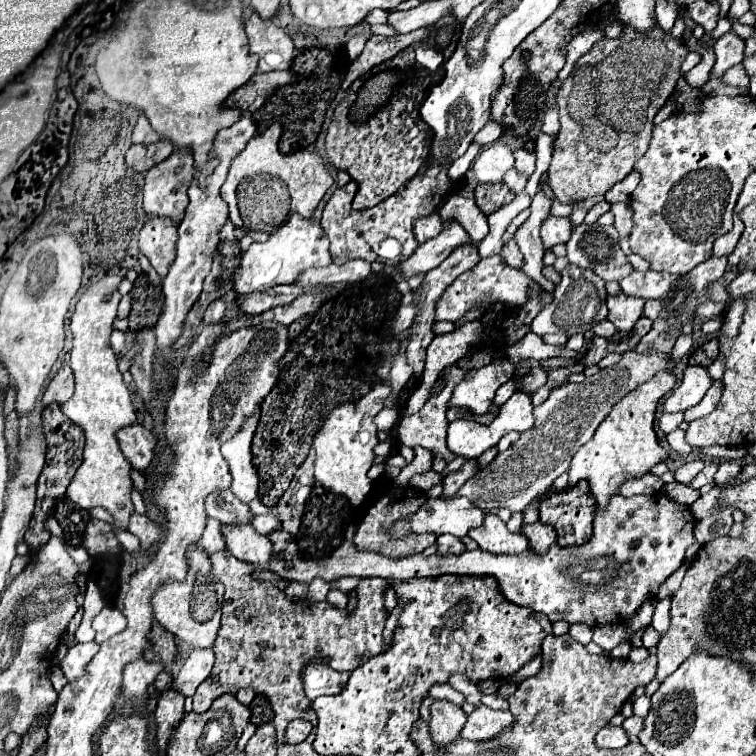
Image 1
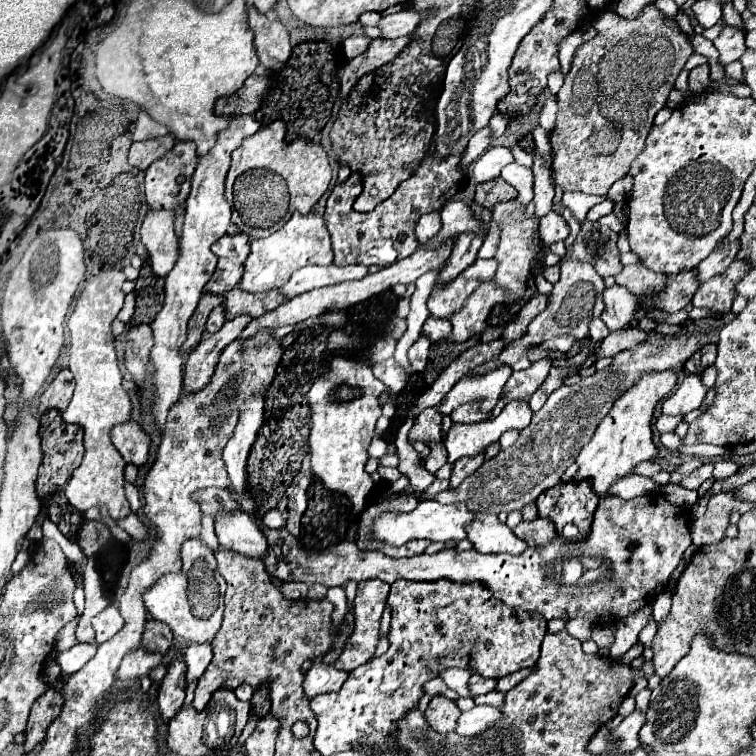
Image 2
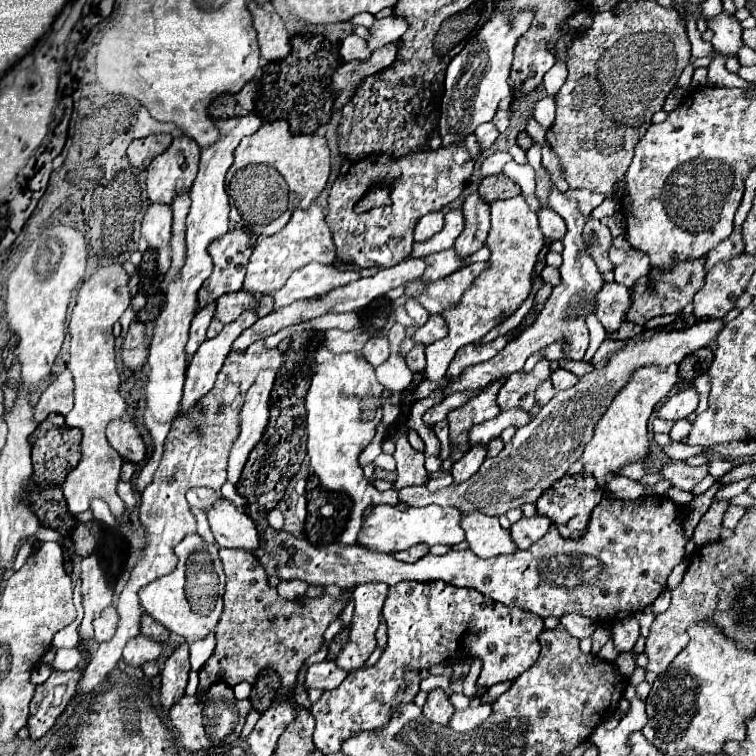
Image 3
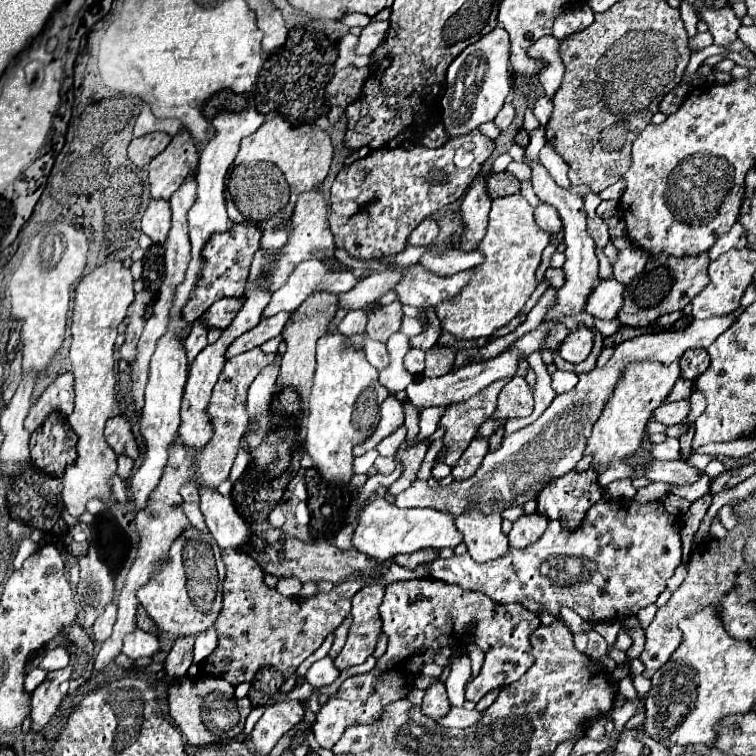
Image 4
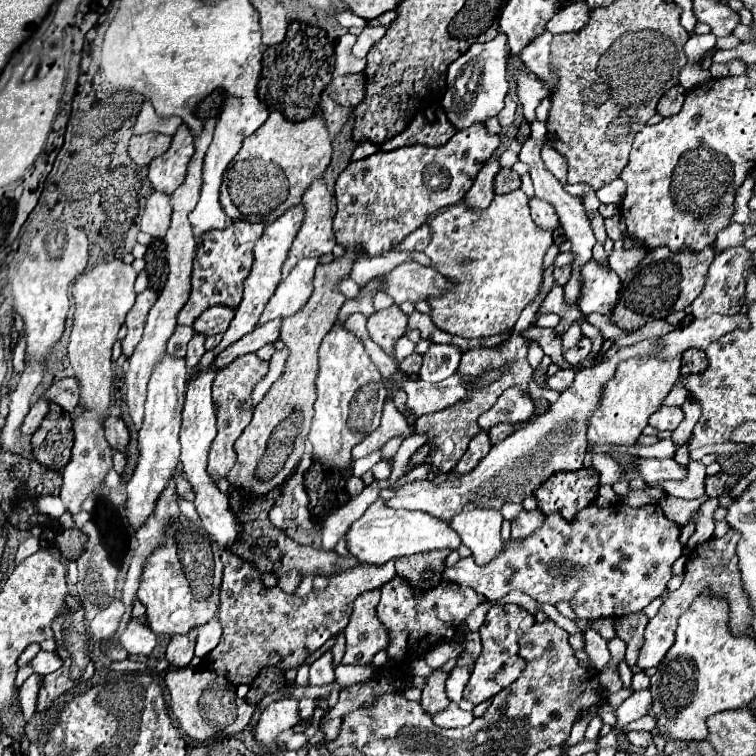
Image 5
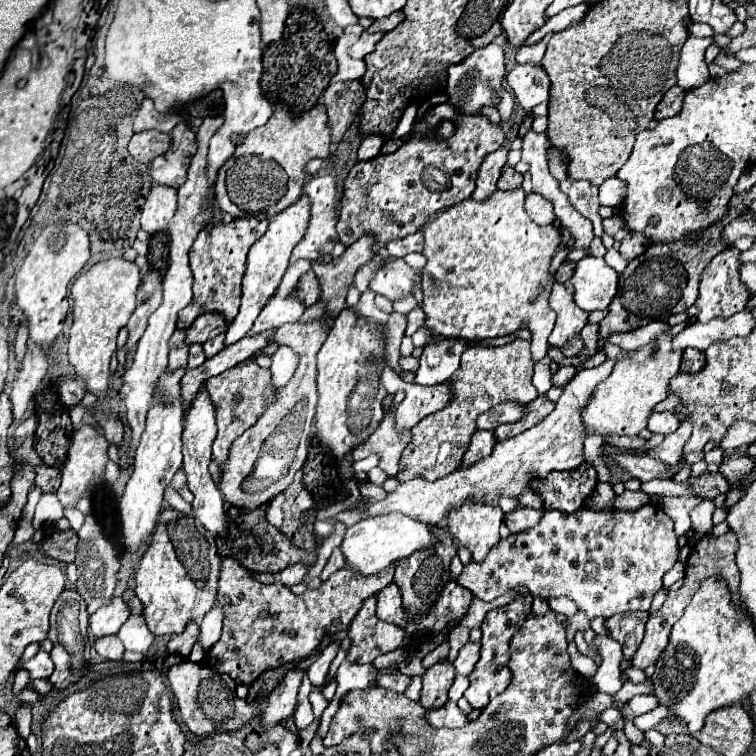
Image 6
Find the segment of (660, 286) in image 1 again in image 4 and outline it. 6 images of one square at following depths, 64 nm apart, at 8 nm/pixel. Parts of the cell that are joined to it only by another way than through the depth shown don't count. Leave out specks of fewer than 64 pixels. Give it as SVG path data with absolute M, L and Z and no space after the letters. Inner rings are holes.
M630 244L626 250L620 252L618 262L614 264L614 278L622 284L630 284L636 276L640 276L644 272L648 258L650 258L650 254L646 254L638 246Z

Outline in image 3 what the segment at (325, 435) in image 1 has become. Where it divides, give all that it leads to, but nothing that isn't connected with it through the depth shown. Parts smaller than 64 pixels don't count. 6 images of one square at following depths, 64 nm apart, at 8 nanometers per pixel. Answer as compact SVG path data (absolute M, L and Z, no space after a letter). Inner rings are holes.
M324 344L316 352L316 372L312 376L312 386L306 394L306 430L308 430L308 458L310 466L320 478L322 486L328 490L338 490L348 494L353 500L350 517L338 542L352 545L363 522L364 508L370 504L397 505L398 491L389 489L383 492L374 488L358 462L362 450L374 438L376 424L382 418L380 394L384 386L374 376L374 366L362 356L362 352L332 354Z

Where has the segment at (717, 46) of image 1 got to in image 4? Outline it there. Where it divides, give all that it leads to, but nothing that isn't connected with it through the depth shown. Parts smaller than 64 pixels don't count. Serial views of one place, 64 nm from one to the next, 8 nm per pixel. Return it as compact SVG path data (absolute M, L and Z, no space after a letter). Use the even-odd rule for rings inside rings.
M710 6L700 8L700 18L708 24L710 34L714 36L714 44L726 48L728 44L738 40L738 28L740 28L740 20L734 16L732 8L720 8L714 10Z

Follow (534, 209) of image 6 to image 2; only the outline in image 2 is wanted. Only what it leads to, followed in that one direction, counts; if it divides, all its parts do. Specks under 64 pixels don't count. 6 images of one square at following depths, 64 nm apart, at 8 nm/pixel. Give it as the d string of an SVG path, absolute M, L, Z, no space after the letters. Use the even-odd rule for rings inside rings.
M548 212L542 220L540 220L540 238L546 246L566 240L568 238L568 226L566 220L558 214L558 212Z

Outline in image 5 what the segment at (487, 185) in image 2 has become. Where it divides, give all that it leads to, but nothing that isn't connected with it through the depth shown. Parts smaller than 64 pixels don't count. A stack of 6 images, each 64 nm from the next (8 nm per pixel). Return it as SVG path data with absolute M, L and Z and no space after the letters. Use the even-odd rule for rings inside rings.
M502 168L494 178L494 194L508 194L520 188L520 176L512 170Z

